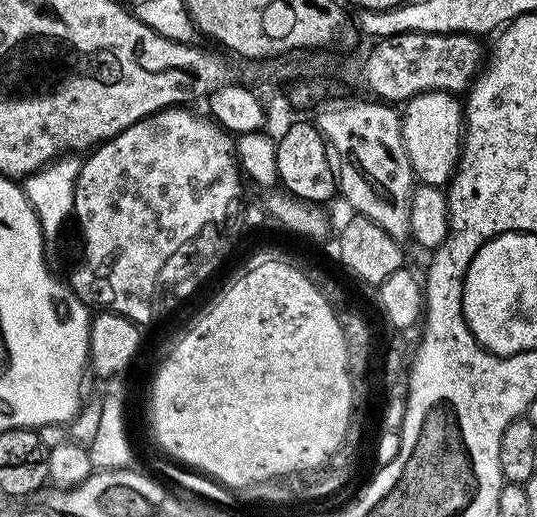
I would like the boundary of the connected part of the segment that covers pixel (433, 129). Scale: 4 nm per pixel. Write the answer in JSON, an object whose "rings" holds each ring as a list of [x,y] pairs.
{"rings":[[[429,91],[406,100],[401,108],[402,136],[404,149],[408,149],[408,161],[414,170],[415,180],[428,187],[445,188],[458,168],[458,156],[462,154],[462,137],[464,134],[464,107],[458,103],[453,94],[448,91]]]}

